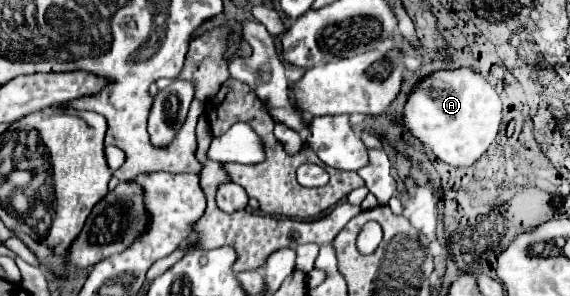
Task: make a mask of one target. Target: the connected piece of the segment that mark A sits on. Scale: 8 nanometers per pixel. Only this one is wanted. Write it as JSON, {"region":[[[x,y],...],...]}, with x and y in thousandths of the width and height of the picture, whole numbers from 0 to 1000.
{"region":[[[786,236],[786,243],[765,243],[754,264],[740,270],[719,318],[712,358],[709,358],[709,392],[705,412],[709,426],[744,486],[751,486],[761,520],[779,541],[789,561],[800,568],[821,568],[839,541],[856,493],[867,480],[874,432],[881,405],[881,345],[870,304],[832,236]]]}

